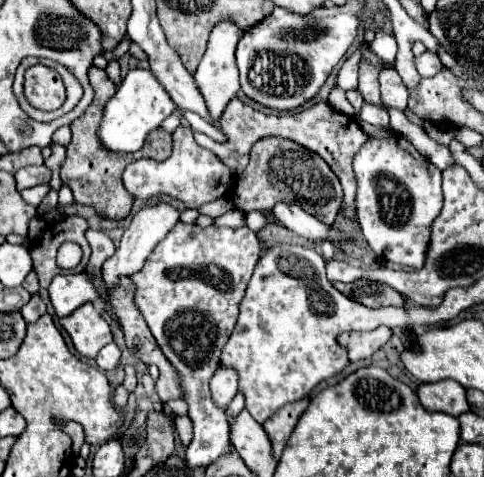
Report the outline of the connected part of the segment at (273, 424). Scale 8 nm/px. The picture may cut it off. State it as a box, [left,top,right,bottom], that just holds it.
[262,399,308,461]

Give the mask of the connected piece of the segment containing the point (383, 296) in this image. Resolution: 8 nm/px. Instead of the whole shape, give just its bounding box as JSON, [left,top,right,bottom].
[334,279,404,307]

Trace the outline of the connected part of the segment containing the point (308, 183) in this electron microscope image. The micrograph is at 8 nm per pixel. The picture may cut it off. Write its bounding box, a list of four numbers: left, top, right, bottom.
[234,139,342,225]

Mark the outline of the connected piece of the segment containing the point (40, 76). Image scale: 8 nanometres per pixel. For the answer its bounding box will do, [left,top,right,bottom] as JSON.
[24,65,66,111]

